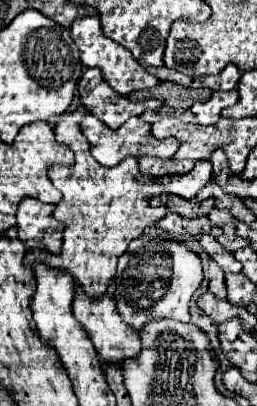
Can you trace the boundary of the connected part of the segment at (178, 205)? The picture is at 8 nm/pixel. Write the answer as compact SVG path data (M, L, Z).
M162 196L160 198L164 206L168 206L168 210L176 212L182 218L198 218L198 216L208 216L208 212L214 208L214 202L206 200L206 202L186 202L184 198L170 198L170 196Z

